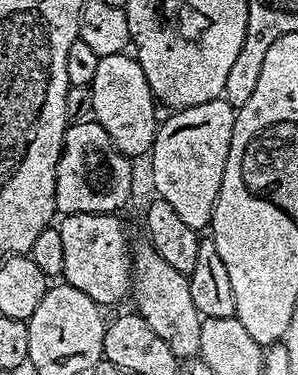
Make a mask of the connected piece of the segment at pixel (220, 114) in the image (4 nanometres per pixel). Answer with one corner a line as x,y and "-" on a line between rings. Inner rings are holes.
222,98
201,102
201,106
189,106
172,111
171,117
160,123
159,131
155,134
155,141
149,153
151,180
155,183
154,195
158,199
169,202
174,212
196,230
206,229
210,225
211,215
221,190
221,178
225,174
225,162
229,158
235,113
236,109

